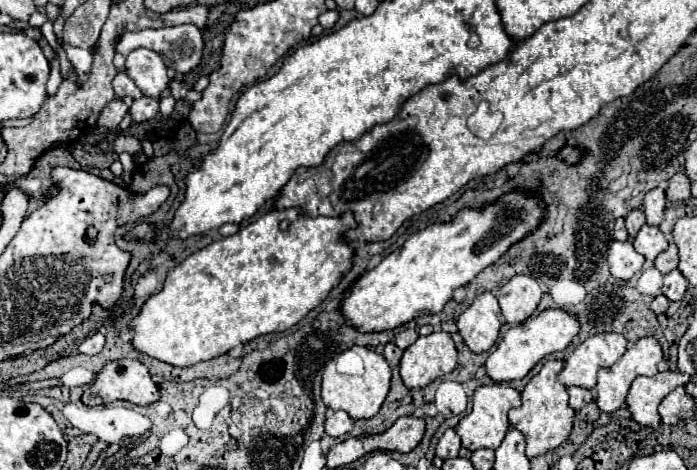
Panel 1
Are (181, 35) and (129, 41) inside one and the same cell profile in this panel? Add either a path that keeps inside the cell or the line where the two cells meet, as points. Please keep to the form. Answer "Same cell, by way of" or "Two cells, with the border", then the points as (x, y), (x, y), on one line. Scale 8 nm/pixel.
Same cell, by way of (166, 32)

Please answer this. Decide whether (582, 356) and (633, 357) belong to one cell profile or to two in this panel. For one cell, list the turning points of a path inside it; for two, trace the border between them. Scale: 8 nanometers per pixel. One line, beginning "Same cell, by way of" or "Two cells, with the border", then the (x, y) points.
Two cells, with the border (594, 390), (597, 384), (597, 373), (602, 368), (612, 367), (624, 355), (624, 352), (626, 352), (627, 347), (630, 344)

